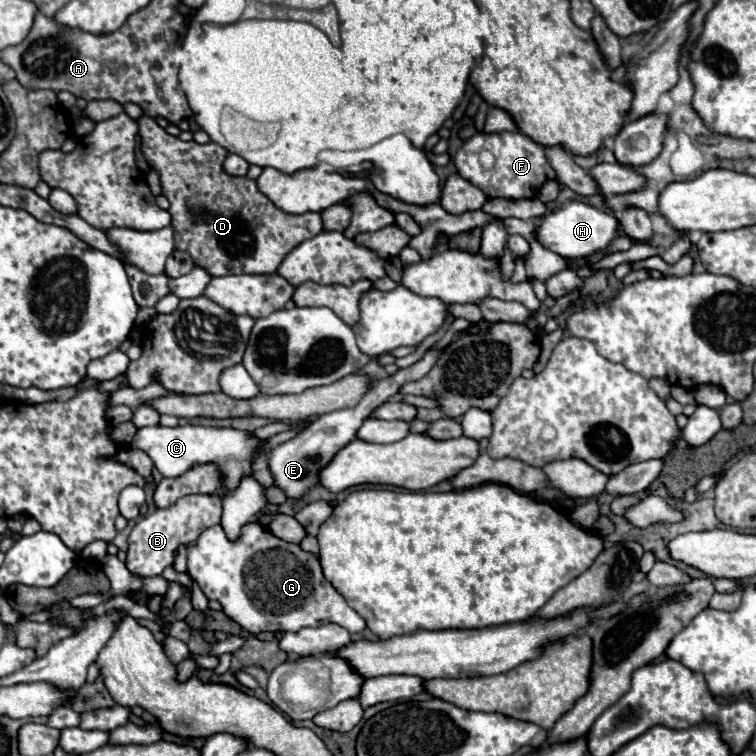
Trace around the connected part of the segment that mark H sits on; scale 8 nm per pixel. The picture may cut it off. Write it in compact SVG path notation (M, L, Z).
M573 200L559 208L557 212L549 212L543 216L543 224L537 230L537 240L553 250L555 254L563 258L585 258L591 254L605 254L609 250L609 244L621 236L621 224L617 222L615 216L589 206L585 202Z

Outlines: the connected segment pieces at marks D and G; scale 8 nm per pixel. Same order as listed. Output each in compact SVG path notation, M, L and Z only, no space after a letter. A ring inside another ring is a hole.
M141 116L137 124L141 150L159 172L163 194L171 202L169 214L175 228L175 248L187 252L211 276L273 274L297 244L323 232L319 212L287 214L259 192L255 180L227 174L223 160L229 152L223 146L215 142L183 142L169 136L149 116Z
M247 524L243 528L243 536L237 542L229 542L221 526L207 528L197 544L187 550L187 564L189 574L195 582L199 582L199 588L207 590L209 598L215 596L215 600L221 604L223 612L235 620L243 630L251 634L259 632L297 632L305 626L319 626L327 622L335 622L343 628L347 628L351 634L365 630L365 620L347 606L343 596L327 584L317 556L303 552L297 544L287 544L279 538L275 538L265 526L261 524Z

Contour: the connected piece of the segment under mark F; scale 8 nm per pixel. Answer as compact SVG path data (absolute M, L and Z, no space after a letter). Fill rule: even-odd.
M477 132L455 156L457 172L469 180L471 184L479 186L487 198L507 198L507 200L521 200L521 198L537 198L541 186L549 180L555 180L555 170L551 168L545 148L525 136L523 132L499 132L499 134L485 134ZM481 152L491 152L495 156L495 164L491 168L483 168L479 162Z

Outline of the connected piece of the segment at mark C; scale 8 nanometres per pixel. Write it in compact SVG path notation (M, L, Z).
M185 424L177 428L167 428L167 426L145 426L139 428L137 434L133 436L131 446L147 452L147 456L153 460L157 470L163 476L181 476L187 472L193 464L201 462L217 462L223 468L223 490L233 490L239 484L239 478L249 474L249 460L261 440L249 438L247 432L243 430L233 430L233 428L207 428L207 426L197 426L197 424Z

